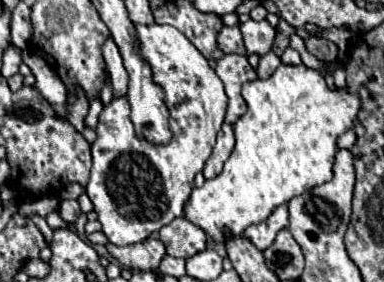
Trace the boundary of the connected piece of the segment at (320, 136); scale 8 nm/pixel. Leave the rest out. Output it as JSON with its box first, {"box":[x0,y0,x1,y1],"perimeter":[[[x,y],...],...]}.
{"box":[184,64,362,242],"perimeter":[[[280,64],[272,74],[284,74],[284,98],[278,96],[278,88],[274,80],[246,82],[246,86],[242,86],[242,96],[248,102],[248,112],[242,118],[238,118],[234,124],[236,146],[230,158],[226,160],[222,174],[212,180],[206,180],[202,188],[194,188],[184,208],[184,216],[192,224],[200,226],[206,234],[210,234],[216,242],[226,240],[224,234],[226,230],[232,232],[234,236],[240,236],[248,226],[264,222],[276,206],[286,204],[294,196],[300,196],[312,190],[314,186],[328,182],[332,178],[334,154],[338,150],[336,138],[346,130],[350,130],[358,120],[358,110],[362,108],[358,94],[350,92],[348,88],[330,90],[320,70],[308,68],[304,64],[298,66]]]}

